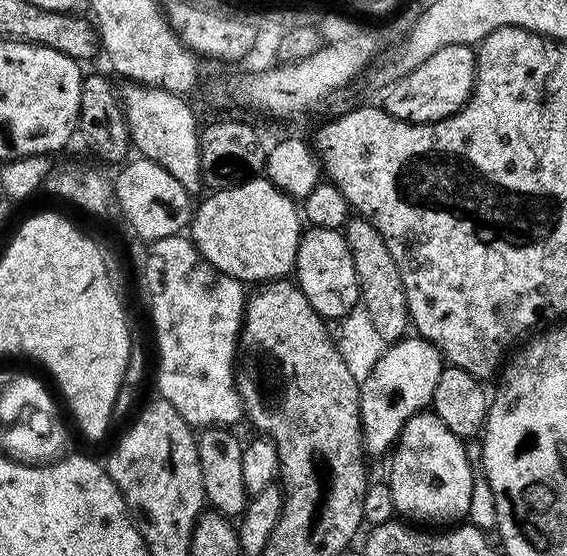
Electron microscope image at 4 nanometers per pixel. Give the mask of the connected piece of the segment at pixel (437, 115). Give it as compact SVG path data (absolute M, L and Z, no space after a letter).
M452 44L448 48L440 48L440 52L428 56L424 64L389 83L381 91L380 105L393 118L405 122L439 122L464 108L474 91L477 71L478 55L474 46Z

